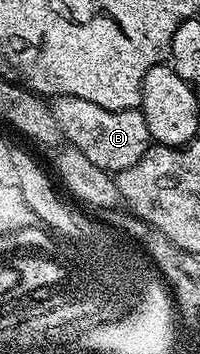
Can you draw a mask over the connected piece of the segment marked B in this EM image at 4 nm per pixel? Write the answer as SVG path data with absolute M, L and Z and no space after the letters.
M70 94L56 95L54 100L55 105L52 103L49 111L51 117L59 123L66 143L81 150L81 154L85 154L93 166L101 166L101 170L117 174L141 162L153 143L149 126L145 126L145 118L139 108L110 112L105 110L105 106L93 106L93 102L73 98Z

